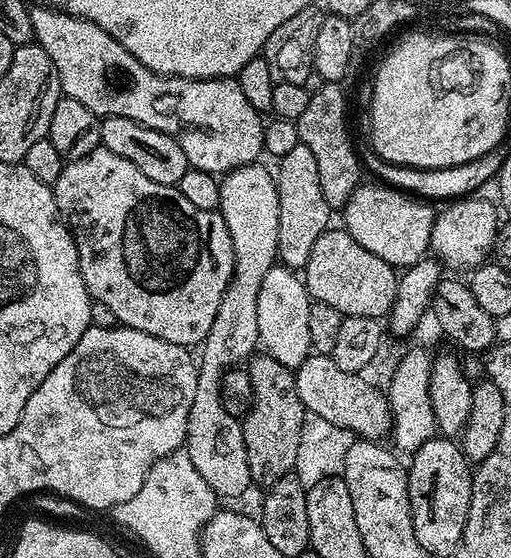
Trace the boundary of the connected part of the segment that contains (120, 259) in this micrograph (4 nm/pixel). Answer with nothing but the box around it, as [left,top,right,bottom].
[52,145,234,348]

